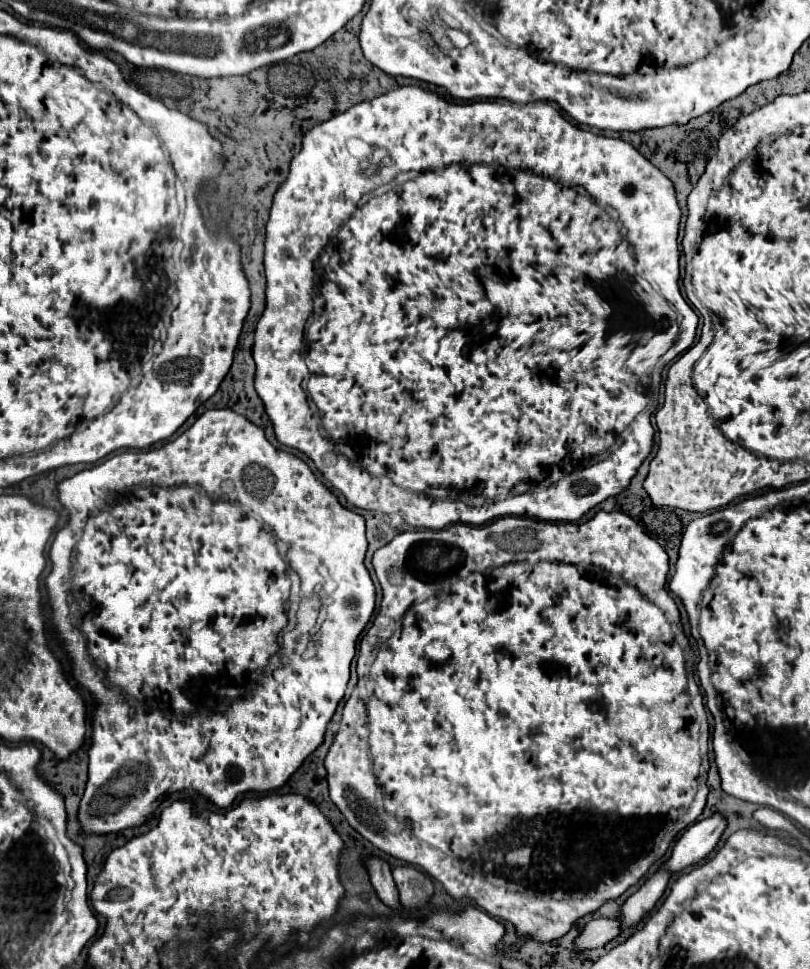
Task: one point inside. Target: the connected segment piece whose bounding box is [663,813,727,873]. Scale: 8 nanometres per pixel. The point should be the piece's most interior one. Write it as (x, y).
(699, 840)

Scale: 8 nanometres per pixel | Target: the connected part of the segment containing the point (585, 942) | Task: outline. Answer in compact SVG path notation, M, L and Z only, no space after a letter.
M597 917L591 919L583 933L579 935L579 947L603 947L607 941L619 935L619 919L617 917Z

